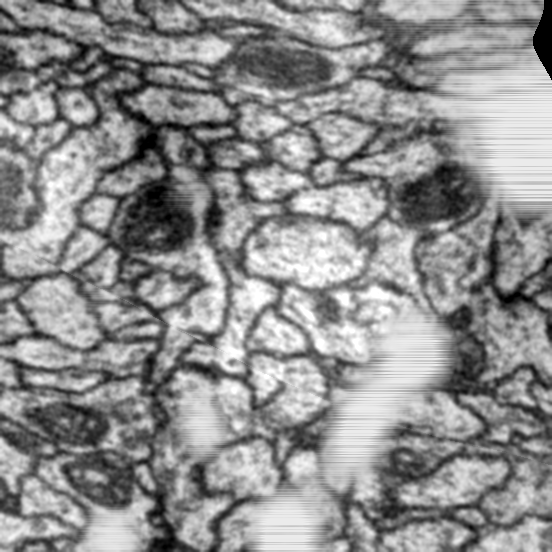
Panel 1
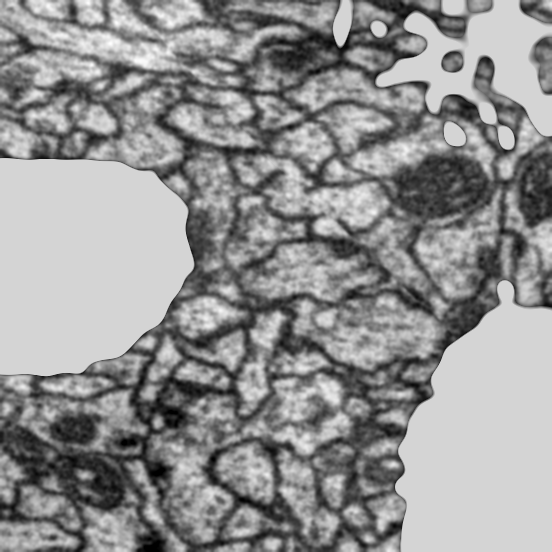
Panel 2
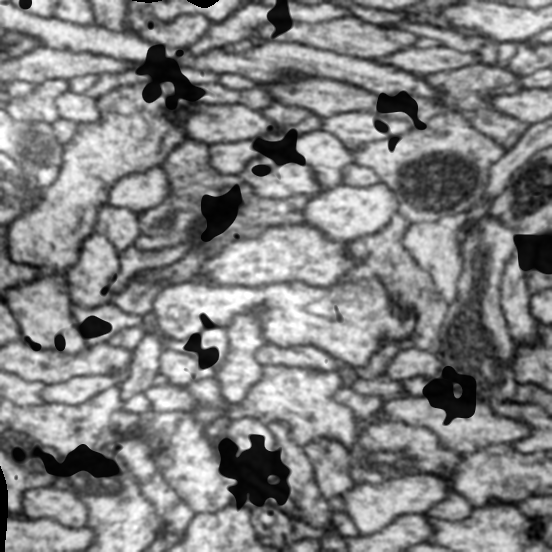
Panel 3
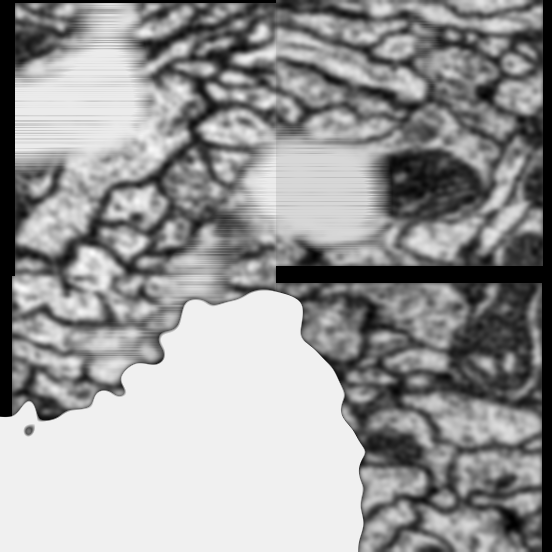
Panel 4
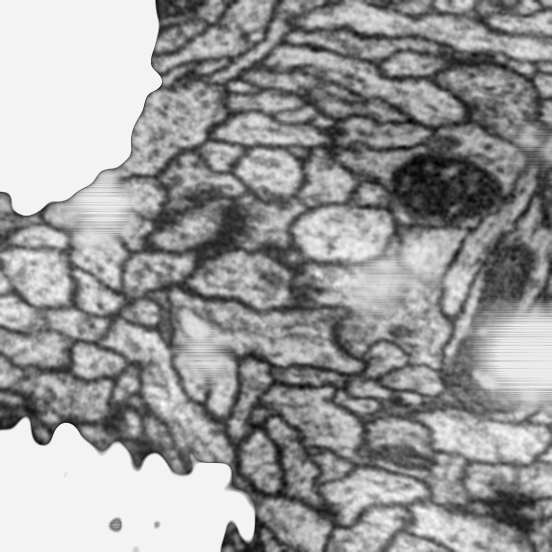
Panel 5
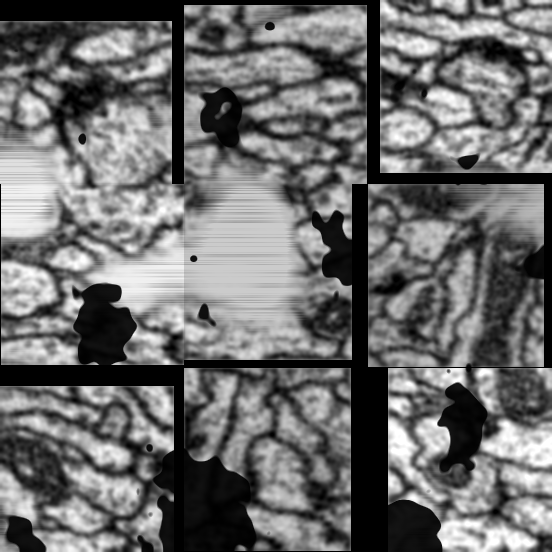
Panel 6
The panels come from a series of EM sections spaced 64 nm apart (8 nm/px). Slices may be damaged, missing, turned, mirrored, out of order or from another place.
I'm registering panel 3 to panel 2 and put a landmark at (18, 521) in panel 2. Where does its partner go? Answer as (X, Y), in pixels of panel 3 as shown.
(20, 522)

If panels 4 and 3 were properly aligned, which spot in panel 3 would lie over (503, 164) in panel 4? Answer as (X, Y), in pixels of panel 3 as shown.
(503, 163)

